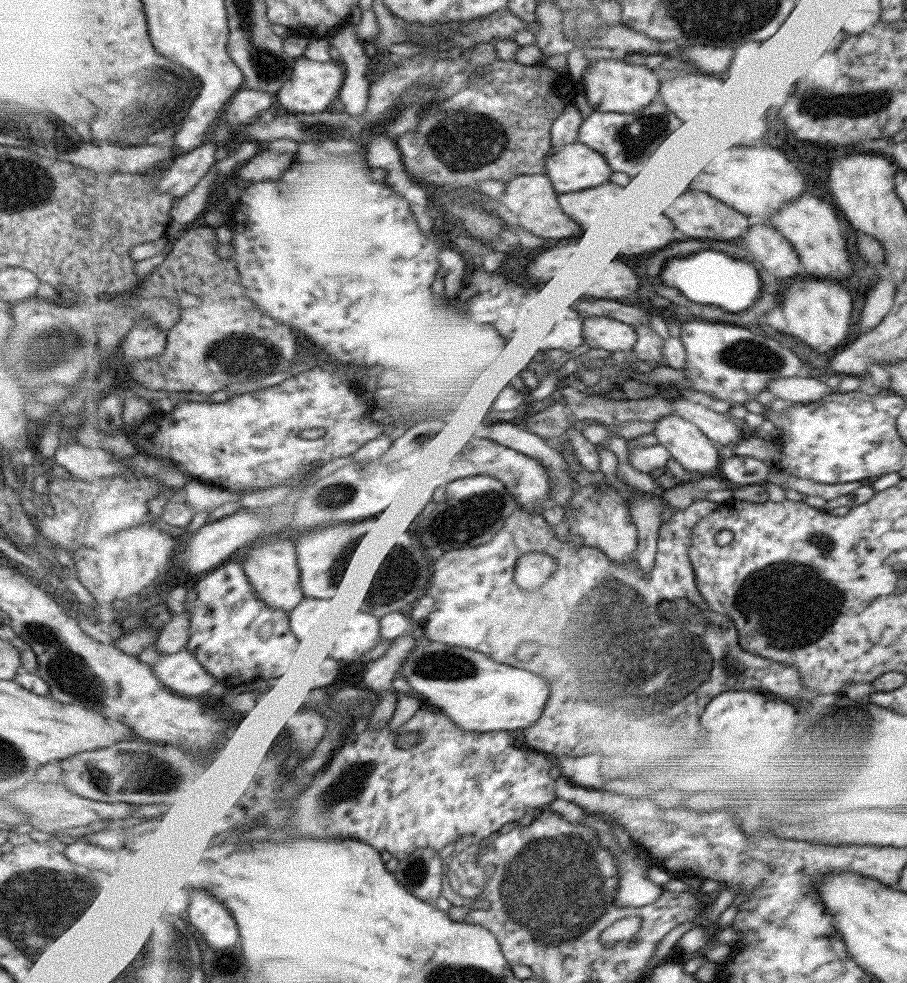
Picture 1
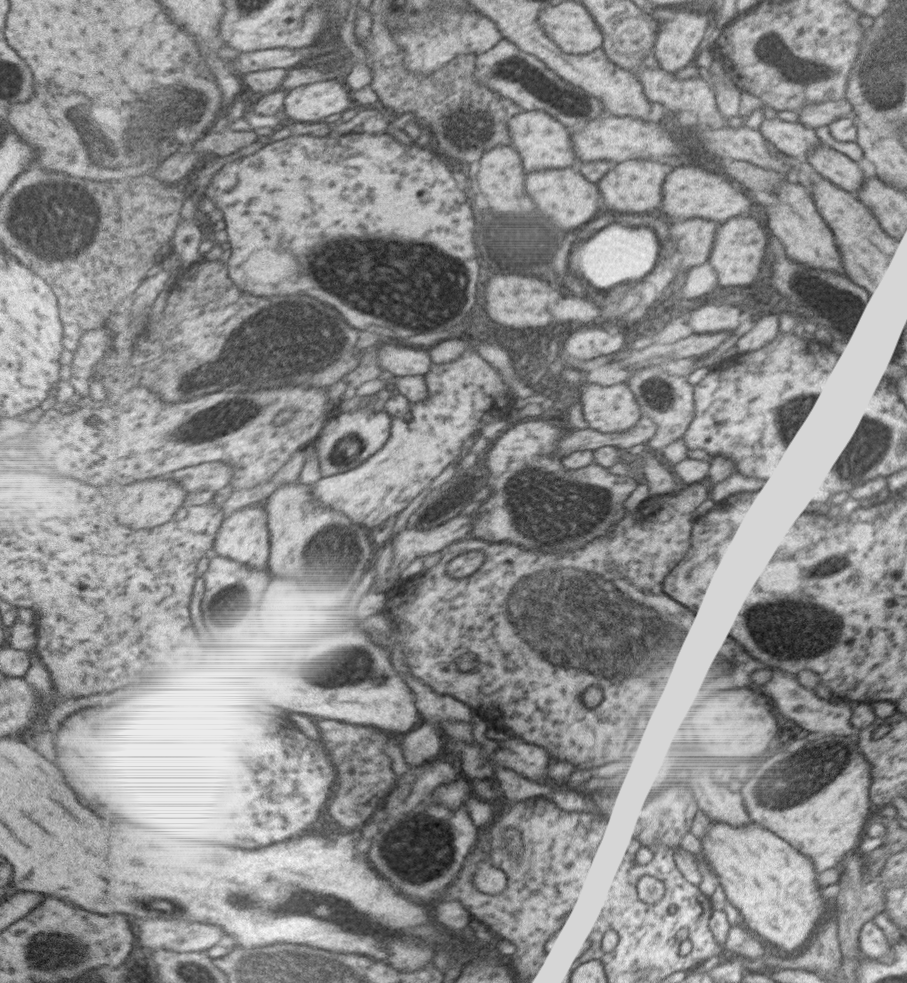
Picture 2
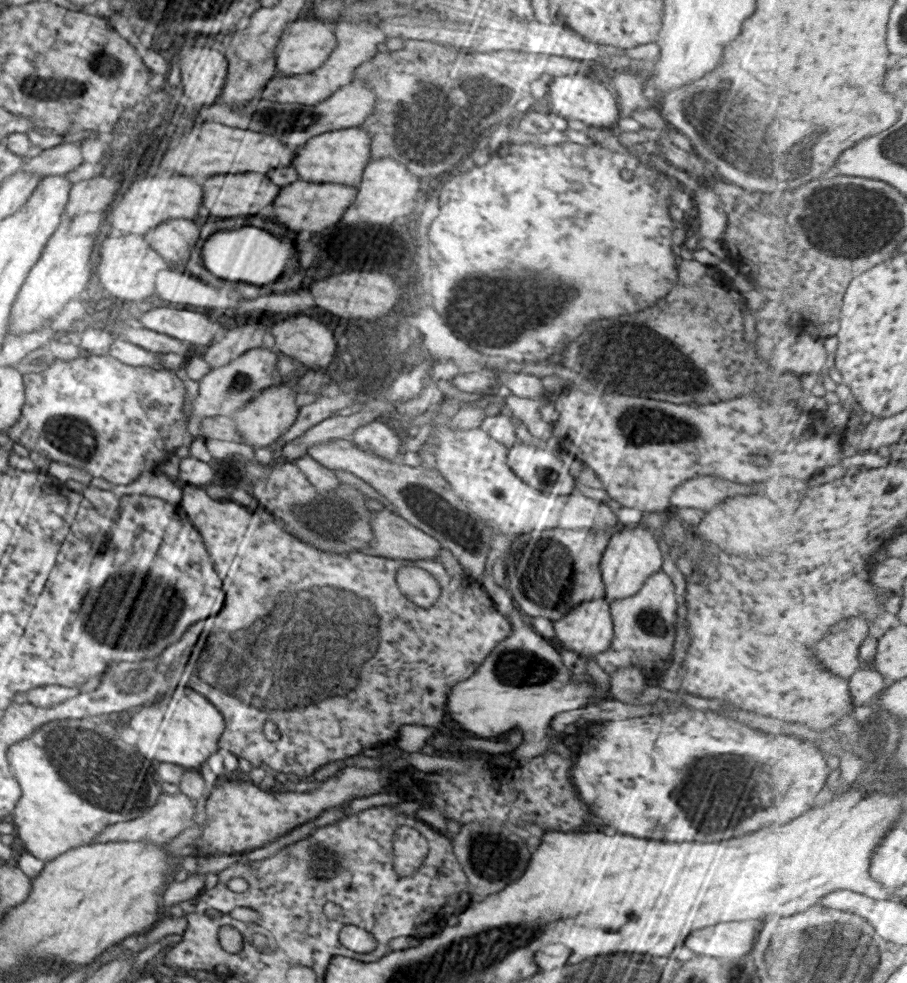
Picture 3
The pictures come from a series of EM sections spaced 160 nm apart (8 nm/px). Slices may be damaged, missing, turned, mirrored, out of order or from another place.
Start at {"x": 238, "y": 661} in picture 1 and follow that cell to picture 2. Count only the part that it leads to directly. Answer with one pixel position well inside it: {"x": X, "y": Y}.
{"x": 232, "y": 595}

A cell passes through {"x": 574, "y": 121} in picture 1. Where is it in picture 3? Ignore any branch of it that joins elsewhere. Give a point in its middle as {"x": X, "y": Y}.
{"x": 355, "y": 42}

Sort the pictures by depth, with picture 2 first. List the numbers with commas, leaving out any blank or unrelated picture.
2, 3, 1

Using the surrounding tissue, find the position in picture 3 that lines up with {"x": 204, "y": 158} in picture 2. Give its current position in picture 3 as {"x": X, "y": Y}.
{"x": 698, "y": 164}

